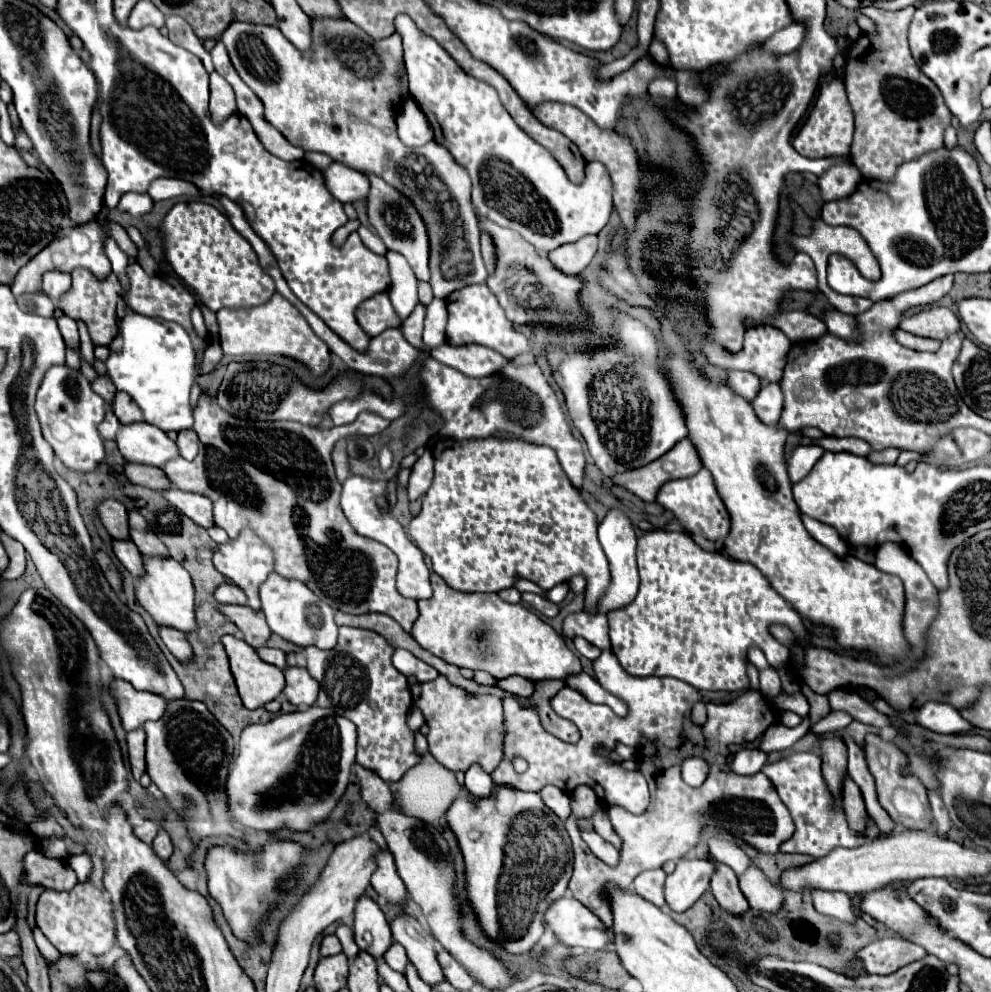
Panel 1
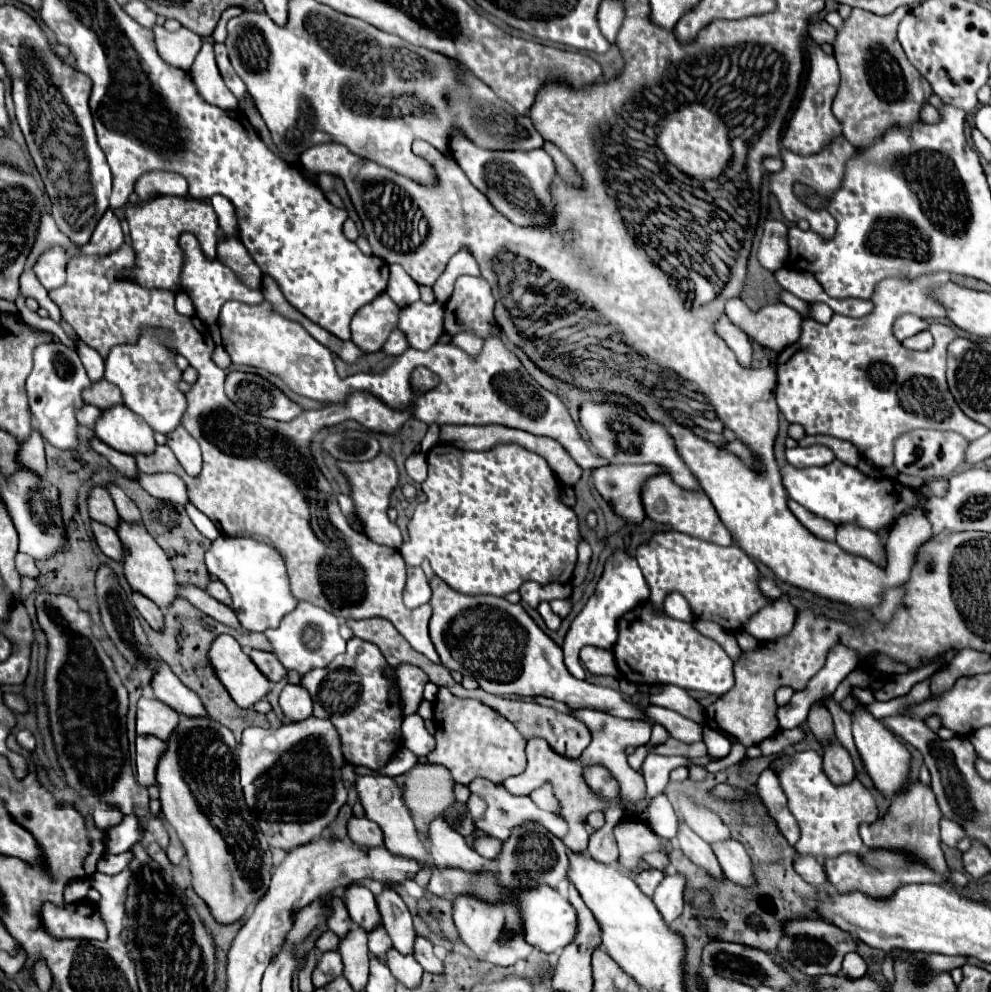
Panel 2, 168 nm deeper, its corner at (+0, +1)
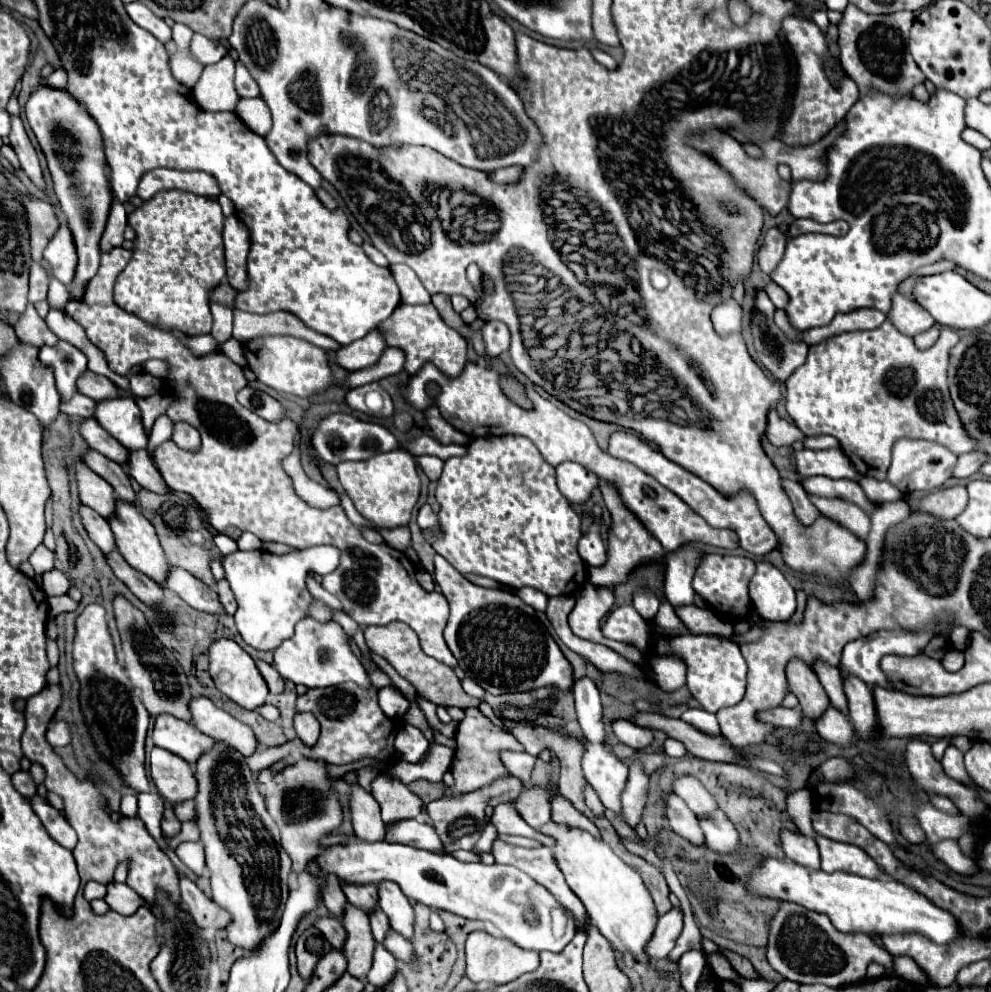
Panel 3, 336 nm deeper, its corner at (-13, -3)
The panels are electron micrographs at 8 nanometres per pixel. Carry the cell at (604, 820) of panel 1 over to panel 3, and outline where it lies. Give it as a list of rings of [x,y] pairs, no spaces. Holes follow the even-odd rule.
[[[585,787],[585,791],[583,791],[583,797],[585,797],[585,803],[587,803],[587,807],[595,813],[595,815],[603,815],[603,803],[599,801],[599,797],[597,797],[597,793],[593,791],[593,787]]]

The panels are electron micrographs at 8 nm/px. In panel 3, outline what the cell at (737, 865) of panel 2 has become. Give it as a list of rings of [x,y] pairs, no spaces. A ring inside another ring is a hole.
[[[715,809],[707,817],[699,817],[699,825],[709,849],[717,853],[735,853],[739,847],[739,833],[721,809]]]

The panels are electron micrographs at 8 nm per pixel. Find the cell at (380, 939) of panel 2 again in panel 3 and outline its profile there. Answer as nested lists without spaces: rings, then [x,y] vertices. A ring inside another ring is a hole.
[[[375,907],[373,911],[367,911],[367,915],[369,915],[369,923],[371,923],[371,931],[373,931],[375,941],[377,941],[377,943],[383,943],[385,933],[389,931],[389,921],[387,921],[387,915],[385,915],[379,907]]]

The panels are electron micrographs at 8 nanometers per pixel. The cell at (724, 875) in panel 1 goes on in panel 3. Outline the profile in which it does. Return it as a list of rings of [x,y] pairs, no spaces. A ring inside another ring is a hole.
[[[667,793],[667,809],[665,809],[665,813],[667,813],[669,825],[671,825],[671,829],[675,833],[683,835],[685,839],[689,839],[695,845],[705,843],[703,831],[701,831],[701,827],[697,823],[695,813],[677,795]]]

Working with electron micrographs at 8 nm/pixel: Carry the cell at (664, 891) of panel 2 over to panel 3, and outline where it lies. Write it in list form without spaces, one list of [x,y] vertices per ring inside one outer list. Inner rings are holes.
[[[671,909],[657,921],[653,939],[649,939],[649,947],[645,947],[645,955],[649,955],[653,963],[659,959],[665,959],[673,949],[681,929],[683,929],[683,911]]]

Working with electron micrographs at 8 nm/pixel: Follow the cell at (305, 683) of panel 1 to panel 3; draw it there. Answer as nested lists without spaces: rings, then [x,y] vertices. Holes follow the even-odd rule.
[[[297,713],[295,731],[297,731],[297,737],[303,741],[303,745],[307,745],[307,747],[313,747],[313,743],[317,743],[317,739],[319,739],[319,723],[313,715]]]

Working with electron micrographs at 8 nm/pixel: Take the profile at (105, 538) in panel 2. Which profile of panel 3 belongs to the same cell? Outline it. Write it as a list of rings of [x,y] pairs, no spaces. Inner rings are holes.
[[[79,505],[79,515],[83,521],[83,527],[89,535],[89,539],[103,551],[109,553],[115,549],[115,539],[111,533],[111,527],[107,523],[107,519],[103,519],[101,515],[97,515],[93,509],[89,509],[87,505]]]

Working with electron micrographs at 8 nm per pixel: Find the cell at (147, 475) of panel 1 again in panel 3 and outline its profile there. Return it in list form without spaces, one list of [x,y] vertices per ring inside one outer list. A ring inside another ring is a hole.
[[[85,419],[85,423],[79,425],[79,433],[81,433],[83,439],[87,441],[87,445],[93,447],[95,451],[103,453],[105,457],[109,457],[111,461],[115,461],[115,463],[119,463],[119,465],[125,463],[129,451],[127,451],[117,439],[113,439],[113,437],[97,423],[97,419]]]

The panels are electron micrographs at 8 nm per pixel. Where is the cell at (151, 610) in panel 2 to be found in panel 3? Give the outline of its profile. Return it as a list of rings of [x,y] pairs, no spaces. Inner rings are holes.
[[[111,551],[105,553],[105,559],[109,563],[109,567],[113,569],[115,577],[125,583],[133,595],[137,595],[143,603],[159,603],[163,599],[163,589],[157,587],[157,583],[153,579],[149,579],[147,575],[143,575],[141,571],[133,569],[119,551]]]

